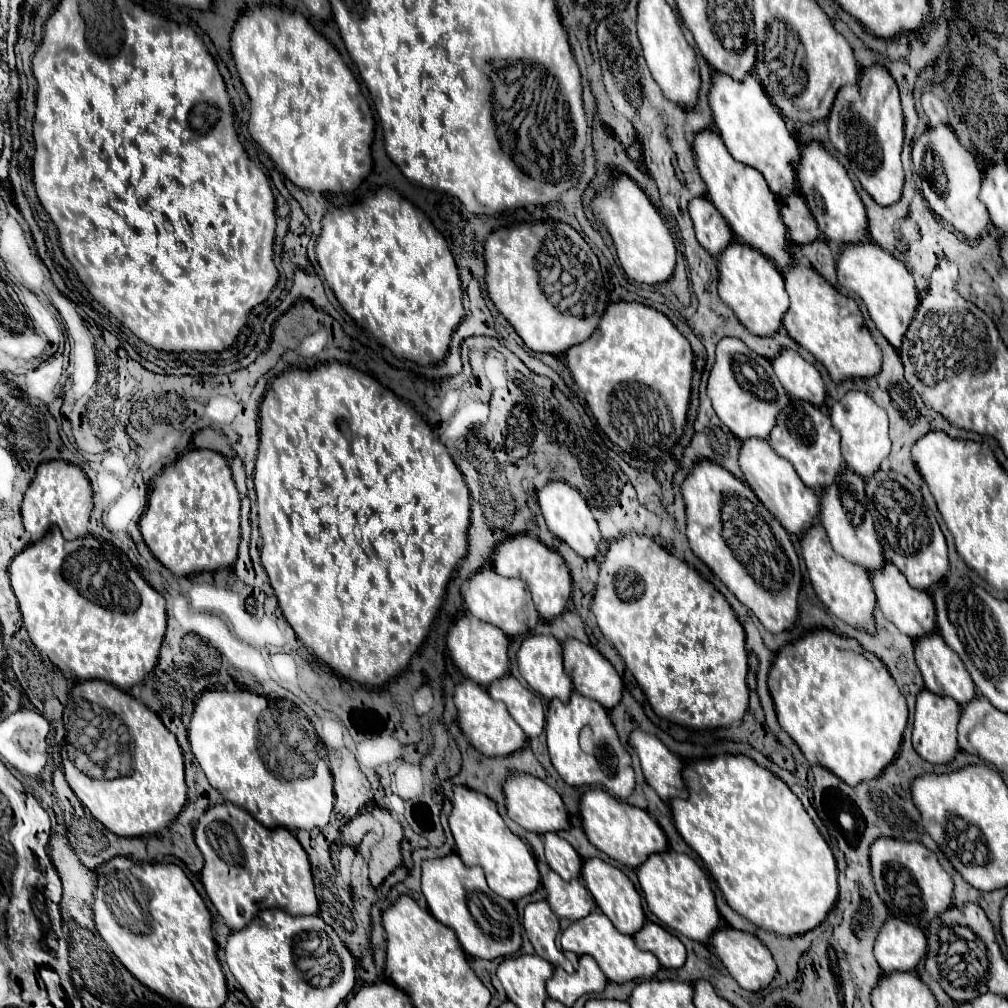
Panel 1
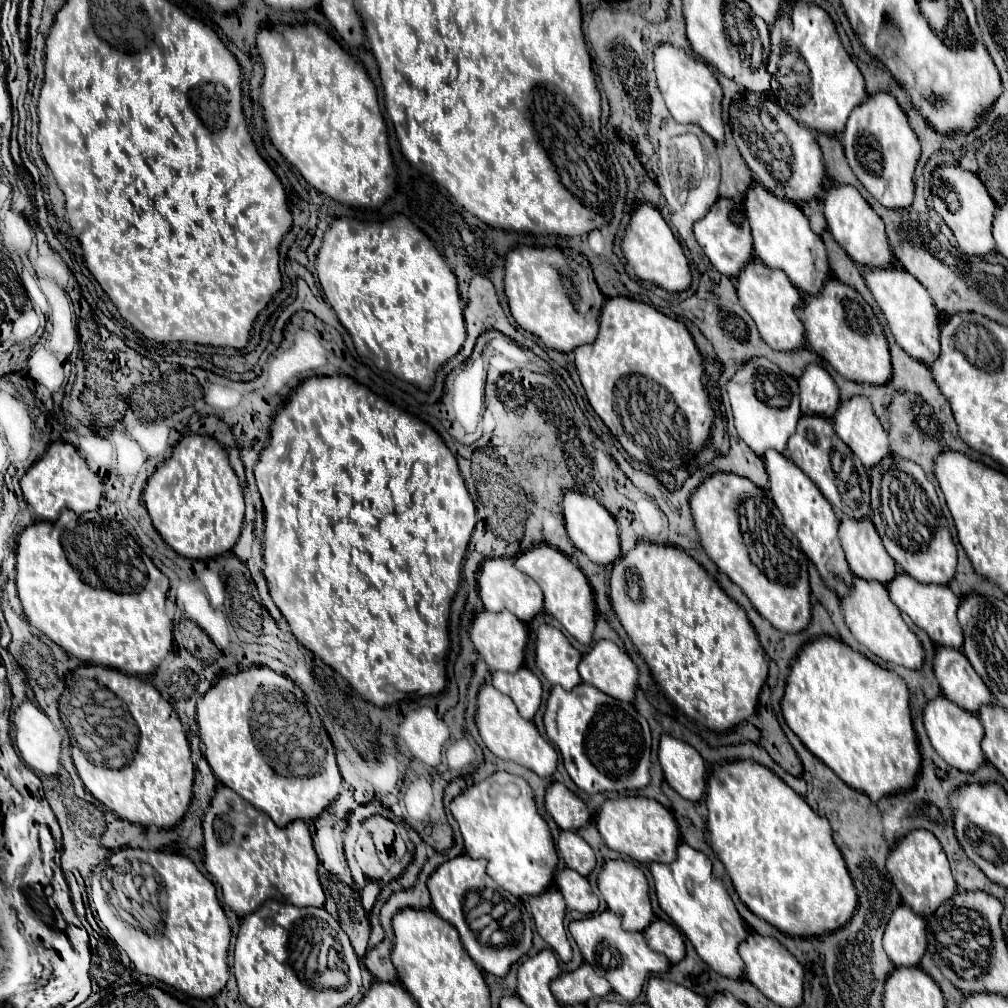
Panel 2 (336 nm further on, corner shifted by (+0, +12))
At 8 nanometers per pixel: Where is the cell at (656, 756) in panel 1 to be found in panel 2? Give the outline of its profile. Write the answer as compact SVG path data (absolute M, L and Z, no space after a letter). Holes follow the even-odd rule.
M666 734L660 740L660 752L658 752L662 770L664 770L664 778L666 782L682 796L688 798L692 802L698 802L706 790L706 762L702 760L702 756L688 746L686 742L680 742L676 738L668 738Z

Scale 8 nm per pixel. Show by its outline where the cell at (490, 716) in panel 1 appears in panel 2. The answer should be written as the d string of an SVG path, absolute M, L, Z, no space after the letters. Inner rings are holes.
M484 684L478 692L476 724L478 724L478 730L480 730L480 736L482 736L484 744L498 758L518 762L518 764L534 770L538 776L552 776L552 772L556 770L558 754L556 754L554 746L548 740L544 740L540 736L540 732L536 730L534 722L524 720L518 714L514 702L508 696L504 696L502 692L498 692L492 684Z

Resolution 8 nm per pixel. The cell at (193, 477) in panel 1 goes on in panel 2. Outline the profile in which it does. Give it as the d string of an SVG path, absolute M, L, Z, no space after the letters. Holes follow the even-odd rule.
M182 436L172 456L148 478L144 504L164 542L180 556L192 560L232 550L244 522L244 496L238 476L224 448L212 436Z

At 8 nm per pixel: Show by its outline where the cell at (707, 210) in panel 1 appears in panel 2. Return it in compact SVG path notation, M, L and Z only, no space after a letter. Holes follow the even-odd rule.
M718 198L718 202L710 208L710 212L694 224L694 236L702 252L710 260L710 264L720 274L726 274L730 278L736 278L740 270L744 270L744 266L754 258L754 246L752 246L752 234L750 234L748 220L744 216L742 206L740 204L736 206L736 202L732 200ZM732 212L734 212L734 218L732 218Z

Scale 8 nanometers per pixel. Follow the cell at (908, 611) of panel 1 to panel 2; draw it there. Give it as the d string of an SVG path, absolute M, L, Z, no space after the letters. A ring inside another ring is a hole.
M898 574L890 584L888 584L888 594L892 602L906 612L920 628L924 628L930 636L930 640L938 646L950 646L950 648L960 648L964 642L960 624L956 620L956 610L960 606L960 598L948 588L940 584L920 584L914 578L908 578L908 574Z

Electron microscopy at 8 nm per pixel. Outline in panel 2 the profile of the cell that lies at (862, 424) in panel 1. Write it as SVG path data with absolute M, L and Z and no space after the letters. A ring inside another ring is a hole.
M856 396L842 402L832 420L836 434L860 458L864 468L876 466L884 456L890 454L888 432L874 416L868 398Z

